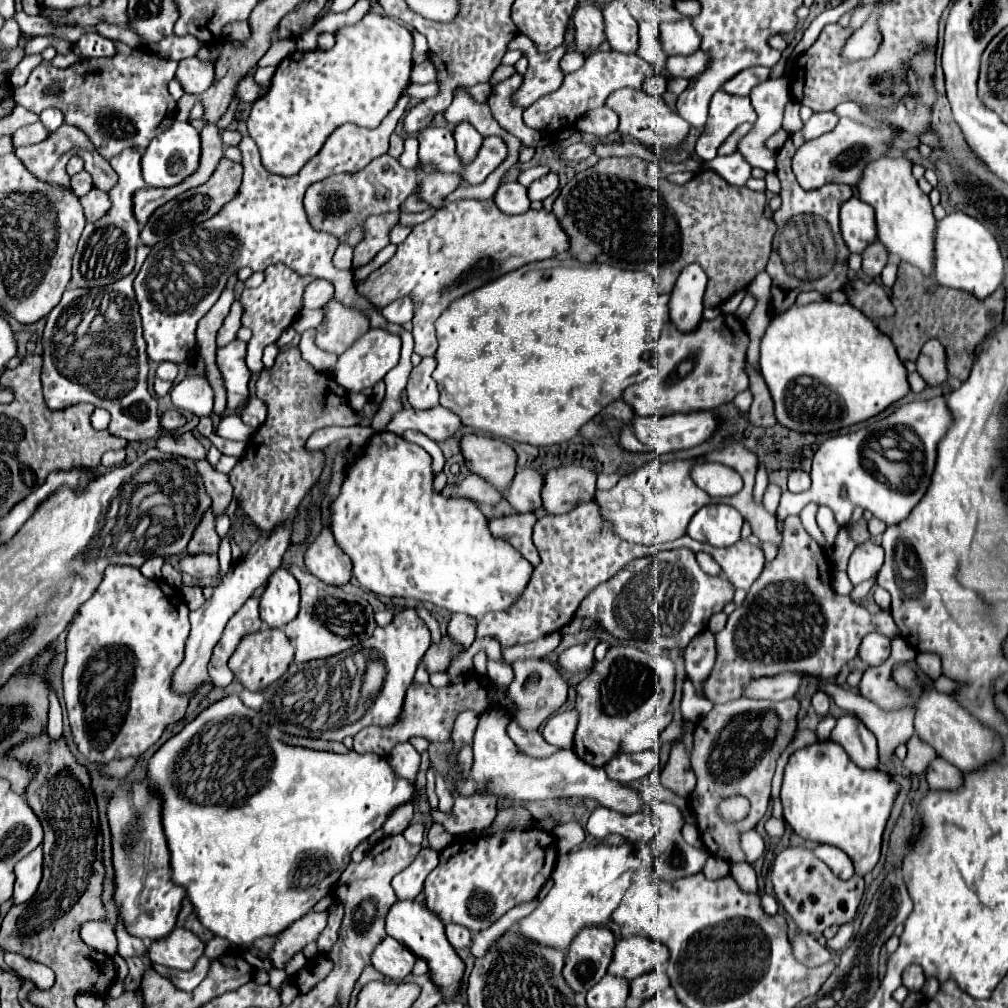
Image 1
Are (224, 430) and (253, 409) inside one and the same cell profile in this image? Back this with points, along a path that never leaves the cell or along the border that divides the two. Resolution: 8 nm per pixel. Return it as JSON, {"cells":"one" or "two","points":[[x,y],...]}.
{"cells":"two","points":[[238,411],[239,415],[241,415],[242,417],[242,420],[248,426],[251,426],[255,429]]}

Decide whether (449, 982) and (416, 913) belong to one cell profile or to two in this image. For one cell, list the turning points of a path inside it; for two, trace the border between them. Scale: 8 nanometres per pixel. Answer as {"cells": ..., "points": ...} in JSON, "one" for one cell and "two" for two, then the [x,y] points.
{"cells":"one","points":[[437,960],[422,946],[412,937]]}

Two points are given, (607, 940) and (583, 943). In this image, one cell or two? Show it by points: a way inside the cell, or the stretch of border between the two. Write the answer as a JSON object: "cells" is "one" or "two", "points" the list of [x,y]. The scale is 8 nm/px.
{"cells":"one","points":[[595,949],[588,951]]}

